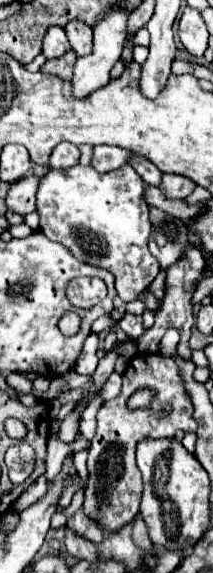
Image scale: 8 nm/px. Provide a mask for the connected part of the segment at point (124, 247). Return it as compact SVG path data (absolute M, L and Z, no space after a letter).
M90 165L50 169L38 187L40 231L70 249L78 261L110 271L116 277L118 297L130 303L148 289L160 271L158 261L148 251L152 225L148 219L148 203L142 201L144 183L128 165L110 173L98 173Z

